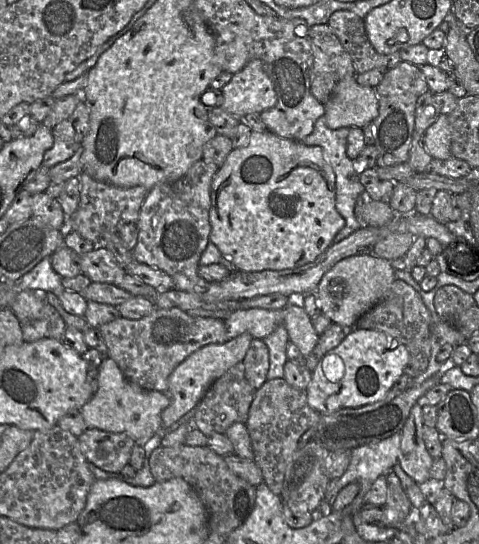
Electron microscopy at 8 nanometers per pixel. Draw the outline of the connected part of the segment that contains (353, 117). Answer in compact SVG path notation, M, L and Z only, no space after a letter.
M355 76L341 80L324 104L326 124L330 129L363 128L379 113L375 88L361 86Z

